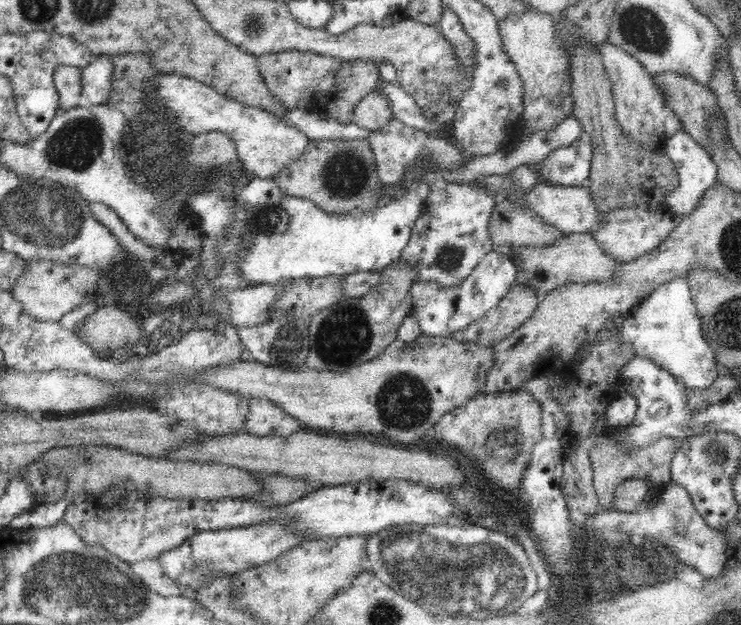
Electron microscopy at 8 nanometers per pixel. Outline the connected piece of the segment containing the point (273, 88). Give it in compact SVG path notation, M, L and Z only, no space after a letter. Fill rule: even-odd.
M288 50L259 56L257 63L270 93L289 110L294 110L326 101L329 94L334 91L335 78L343 61L315 52Z

